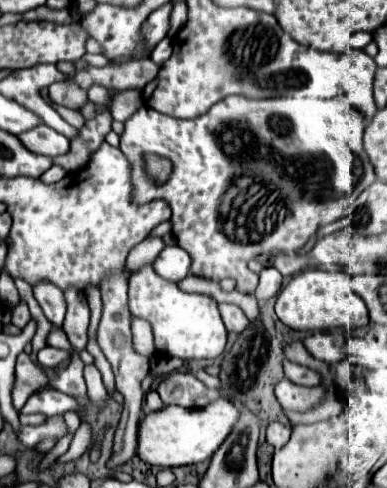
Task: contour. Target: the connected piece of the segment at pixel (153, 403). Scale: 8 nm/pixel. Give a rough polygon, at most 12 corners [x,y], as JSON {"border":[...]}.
{"border":[[155,390],[145,396],[143,412],[163,408],[163,402]]}

